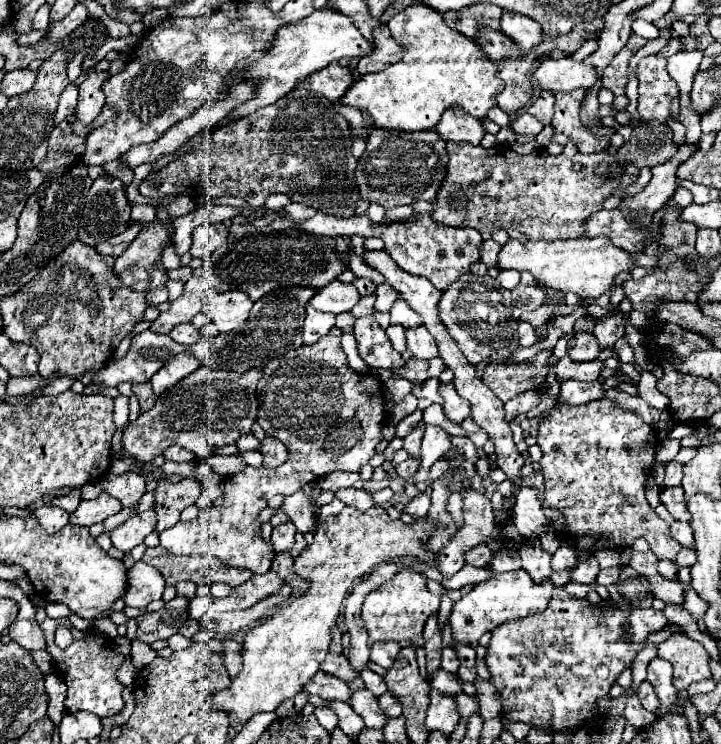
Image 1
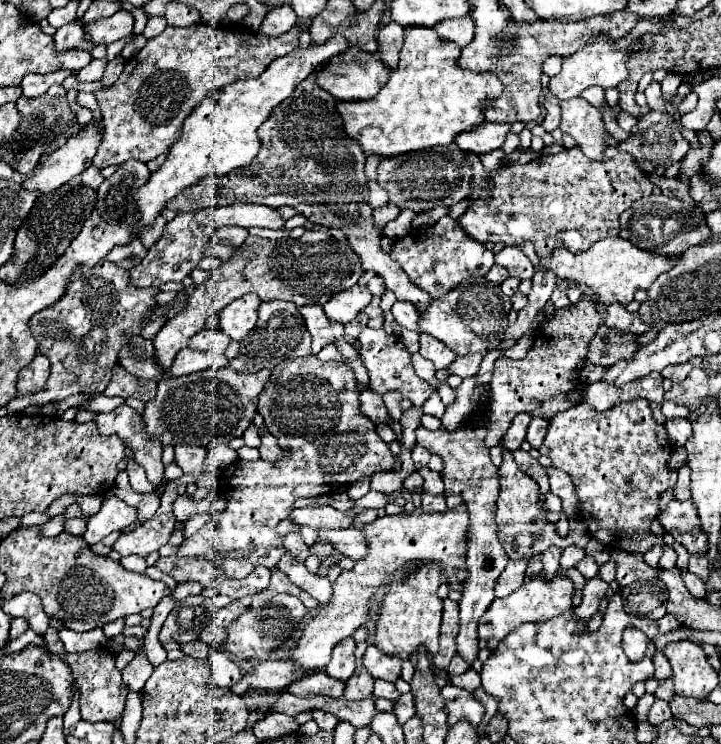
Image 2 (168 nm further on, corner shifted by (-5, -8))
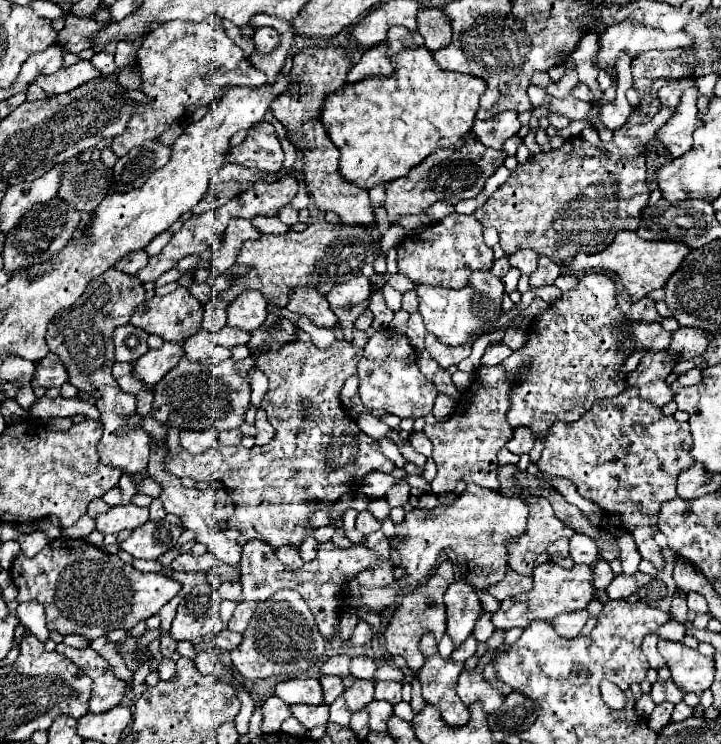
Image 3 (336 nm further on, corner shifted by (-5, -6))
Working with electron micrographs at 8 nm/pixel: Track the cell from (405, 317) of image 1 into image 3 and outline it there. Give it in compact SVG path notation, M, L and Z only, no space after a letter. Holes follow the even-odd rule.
M406 291L402 295L402 309L408 311L408 313L414 313L416 307L418 307L418 295L416 295L416 291Z

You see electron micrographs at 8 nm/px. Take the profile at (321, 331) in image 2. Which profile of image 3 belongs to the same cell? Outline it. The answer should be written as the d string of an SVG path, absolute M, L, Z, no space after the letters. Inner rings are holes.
M296 289L286 309L308 317L316 327L334 329L338 325L338 317L332 313L326 297L322 297L316 289Z

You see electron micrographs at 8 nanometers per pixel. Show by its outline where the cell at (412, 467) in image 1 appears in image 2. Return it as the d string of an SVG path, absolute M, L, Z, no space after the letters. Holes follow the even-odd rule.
M416 445L416 447L412 449L412 459L414 459L414 465L416 465L416 469L420 469L420 467L426 467L426 465L428 465L428 461L430 461L430 453L428 453L424 447Z

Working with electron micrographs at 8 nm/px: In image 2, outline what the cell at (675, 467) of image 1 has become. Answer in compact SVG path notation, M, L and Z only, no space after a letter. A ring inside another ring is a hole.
M684 465L680 471L678 471L678 481L676 481L676 487L674 487L674 497L678 501L686 501L692 497L690 493L690 467Z

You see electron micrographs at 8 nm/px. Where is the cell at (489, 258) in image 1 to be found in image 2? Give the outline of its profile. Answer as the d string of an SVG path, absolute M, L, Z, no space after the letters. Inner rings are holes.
M504 247L496 255L496 263L506 267L508 273L518 279L532 279L532 275L534 275L534 267L532 267L530 259L518 247Z

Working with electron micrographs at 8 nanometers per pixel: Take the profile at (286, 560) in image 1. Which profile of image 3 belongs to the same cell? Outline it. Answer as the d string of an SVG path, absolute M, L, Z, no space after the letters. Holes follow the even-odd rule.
M280 547L280 549L276 549L276 557L278 557L284 565L288 565L288 567L292 567L292 569L298 569L298 567L304 565L304 561L300 559L296 547Z

